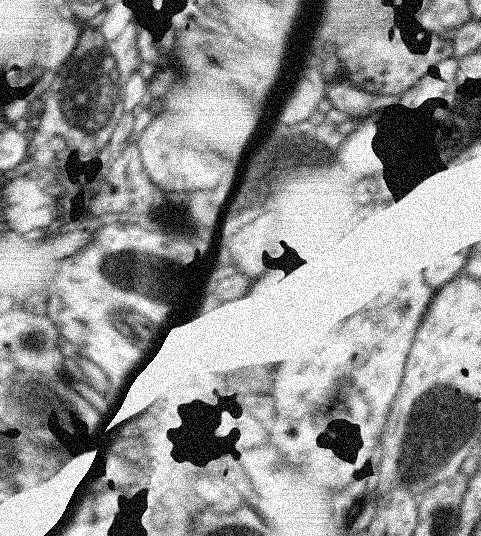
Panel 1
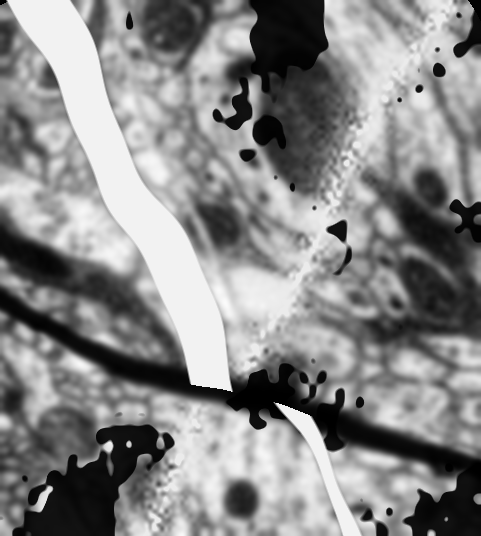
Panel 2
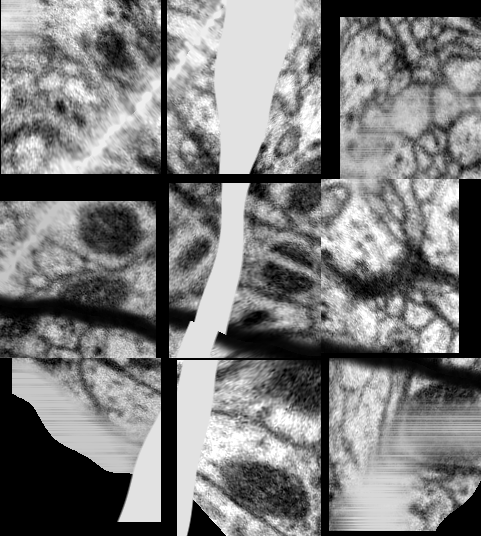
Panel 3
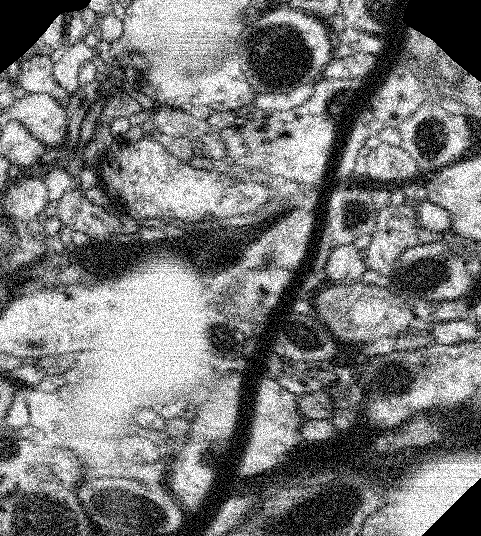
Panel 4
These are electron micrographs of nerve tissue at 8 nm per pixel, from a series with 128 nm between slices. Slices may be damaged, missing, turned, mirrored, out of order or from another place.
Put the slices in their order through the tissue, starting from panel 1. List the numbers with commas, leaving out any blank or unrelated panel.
1, 3, 2, 4

